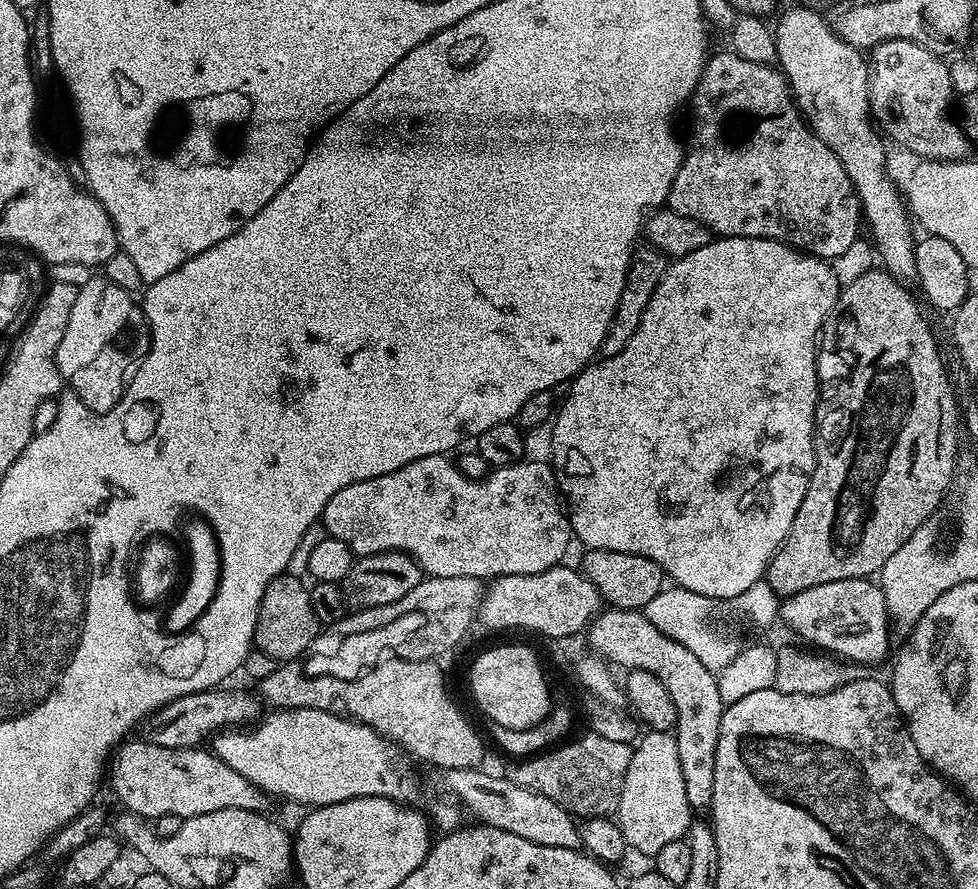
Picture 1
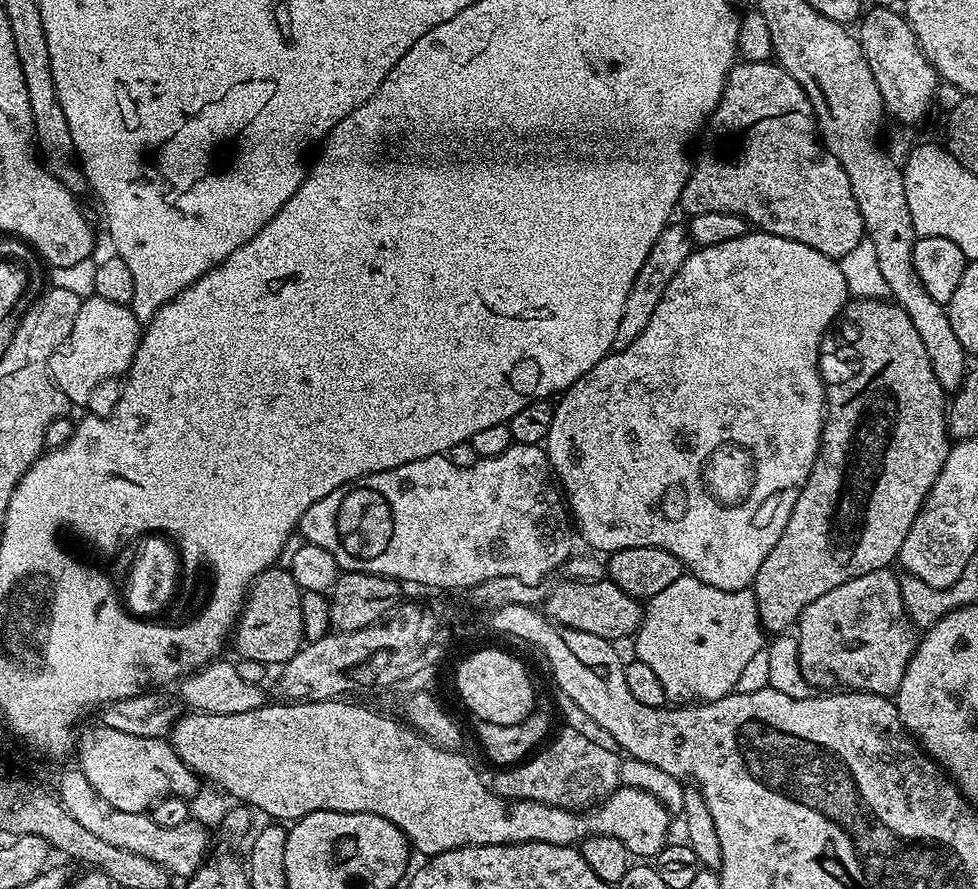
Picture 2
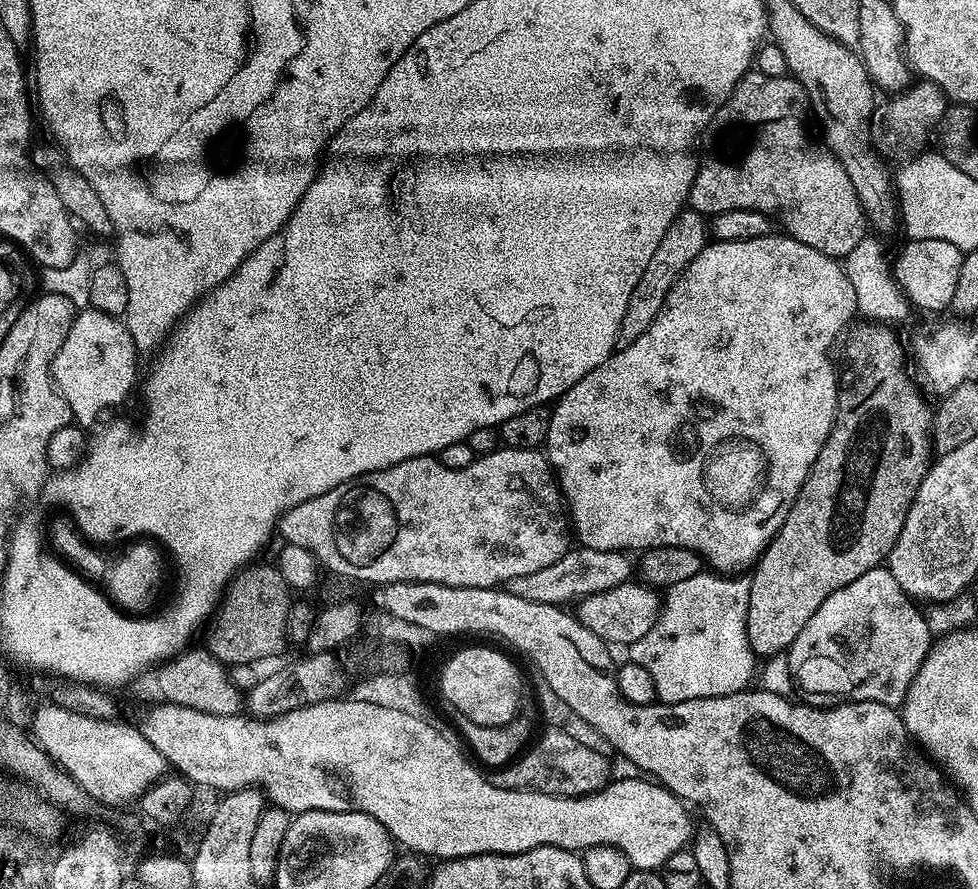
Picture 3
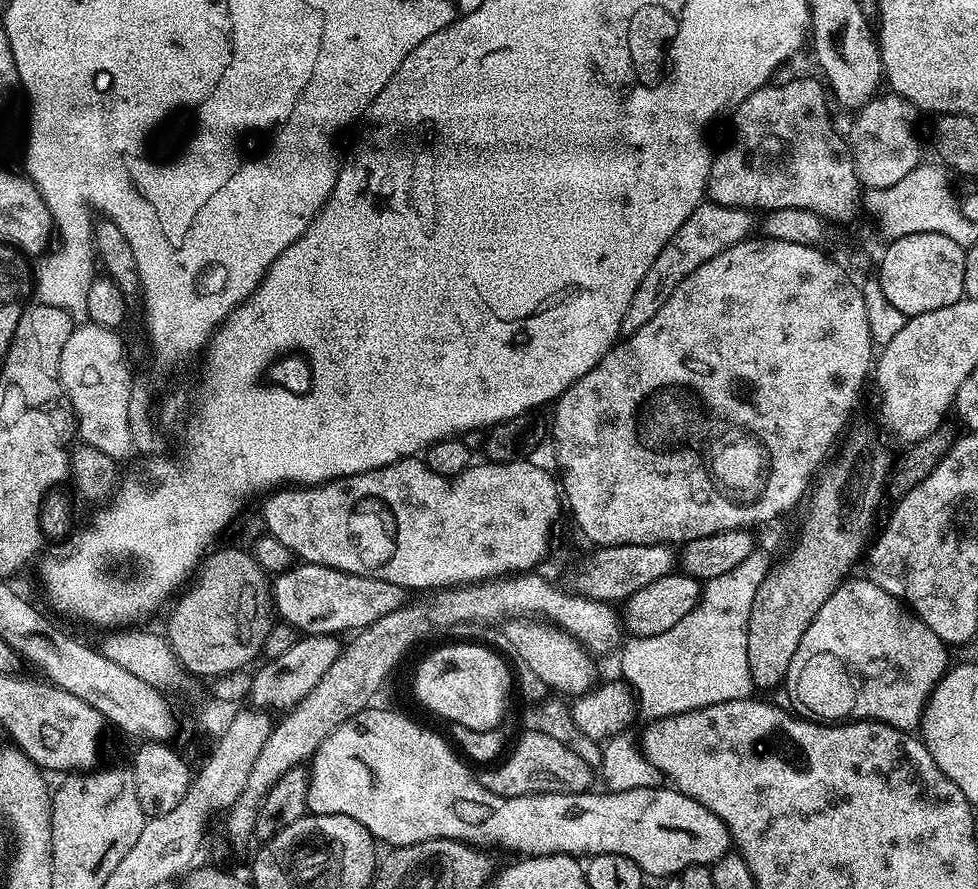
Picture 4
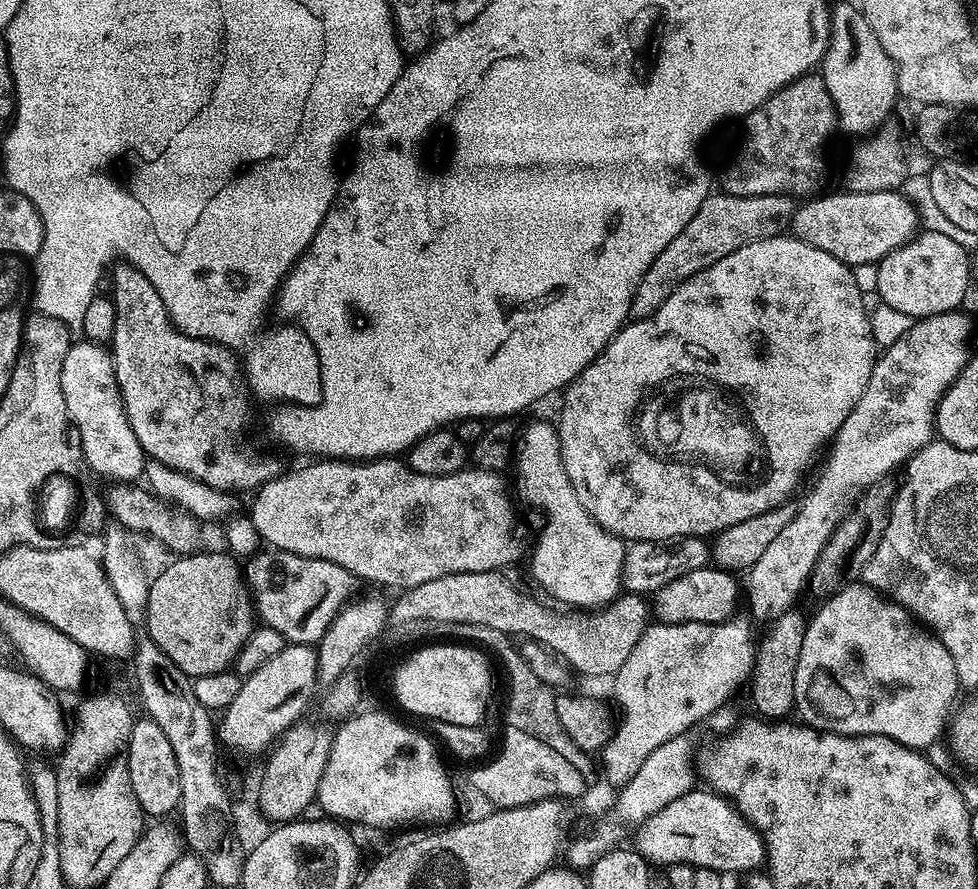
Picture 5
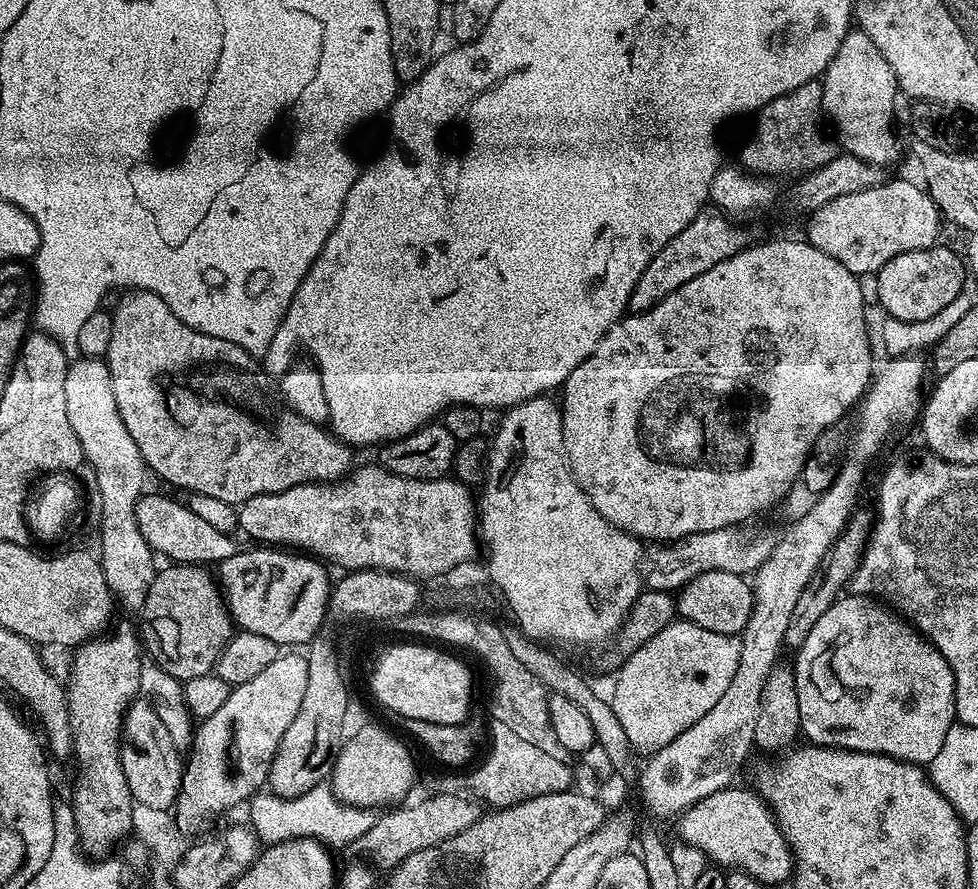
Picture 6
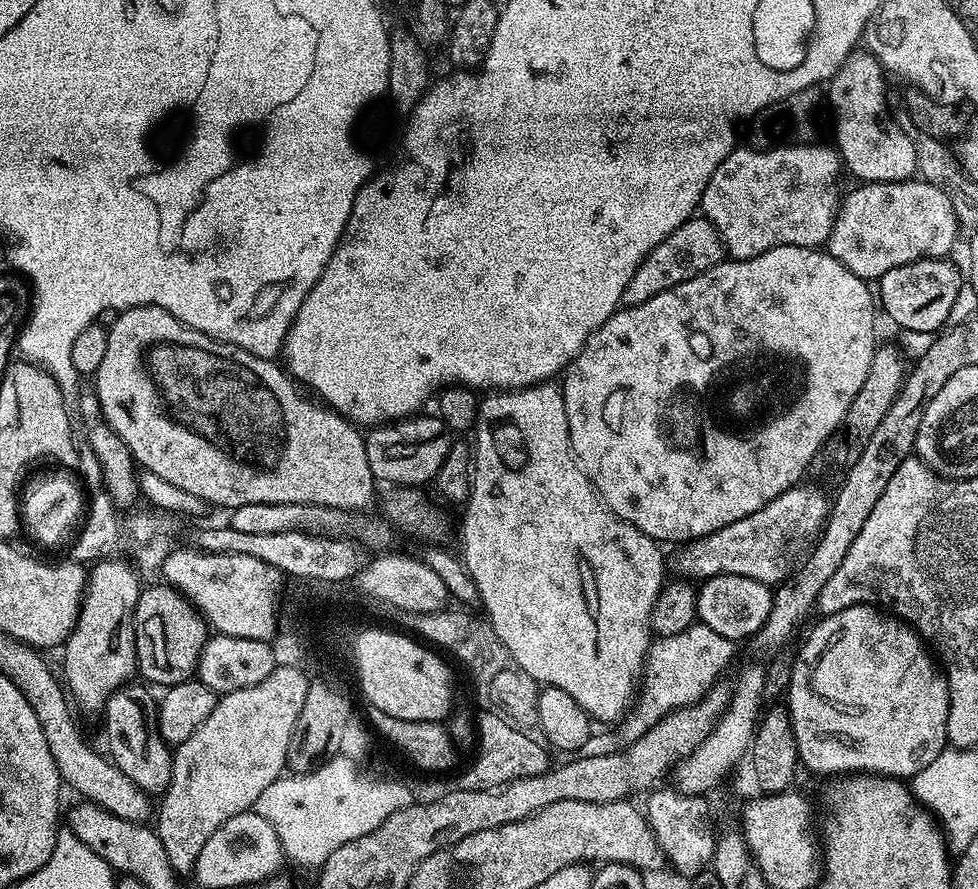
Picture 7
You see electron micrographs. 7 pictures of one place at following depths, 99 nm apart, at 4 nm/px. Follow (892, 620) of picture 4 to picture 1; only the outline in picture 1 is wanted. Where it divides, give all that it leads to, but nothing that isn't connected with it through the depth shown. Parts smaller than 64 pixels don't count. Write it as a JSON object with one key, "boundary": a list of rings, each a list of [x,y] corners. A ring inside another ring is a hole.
{"boundary":[[[871,579],[835,580],[822,582],[822,586],[810,586],[798,594],[787,597],[780,605],[779,619],[785,620],[800,636],[805,636],[820,650],[834,650],[844,640],[848,627],[852,624],[851,659],[858,663],[877,665],[885,659],[890,641],[890,621],[886,598],[879,583]],[[852,596],[852,608],[848,599]],[[828,648],[828,649],[824,649]]]}

